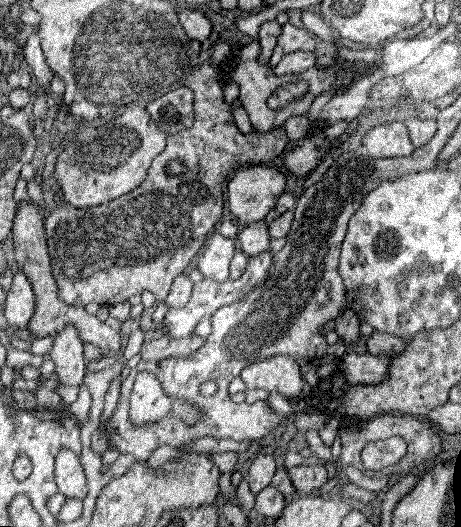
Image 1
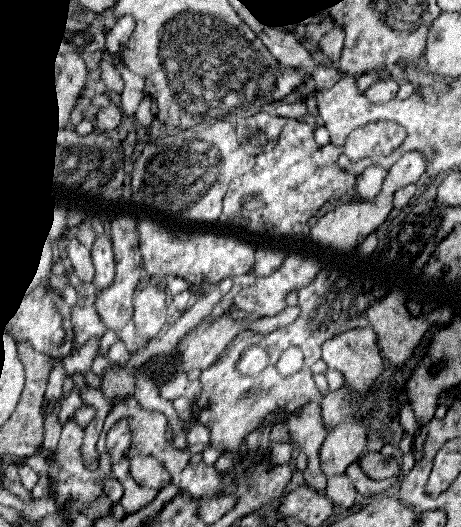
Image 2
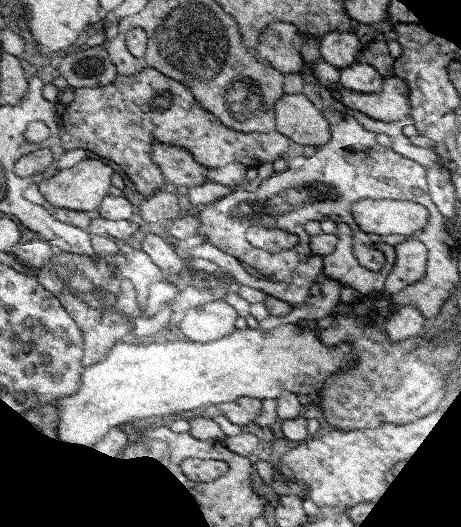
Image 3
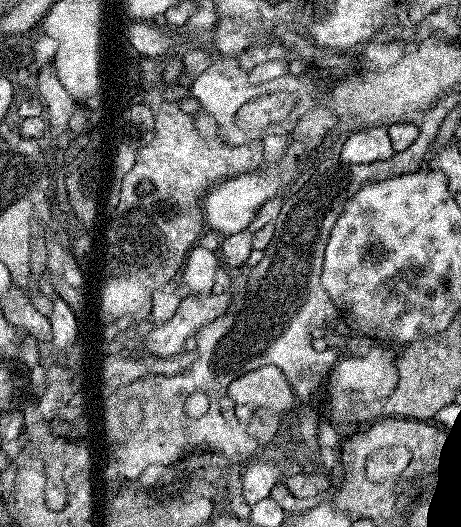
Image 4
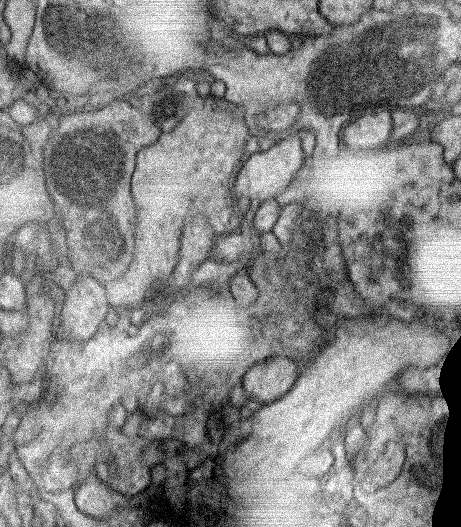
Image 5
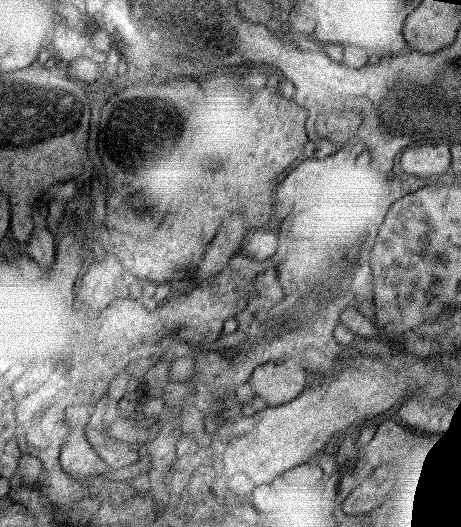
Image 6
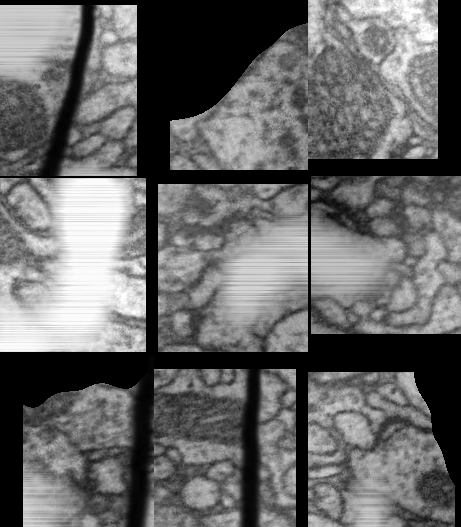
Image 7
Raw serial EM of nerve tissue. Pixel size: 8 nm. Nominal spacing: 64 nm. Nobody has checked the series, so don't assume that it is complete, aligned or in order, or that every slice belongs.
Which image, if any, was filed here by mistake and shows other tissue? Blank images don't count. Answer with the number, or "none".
none

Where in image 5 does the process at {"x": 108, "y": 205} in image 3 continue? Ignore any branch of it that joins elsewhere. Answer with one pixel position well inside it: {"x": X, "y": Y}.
{"x": 266, "y": 218}

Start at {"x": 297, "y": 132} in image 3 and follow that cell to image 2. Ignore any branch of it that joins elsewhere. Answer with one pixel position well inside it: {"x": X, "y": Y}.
{"x": 150, "y": 306}

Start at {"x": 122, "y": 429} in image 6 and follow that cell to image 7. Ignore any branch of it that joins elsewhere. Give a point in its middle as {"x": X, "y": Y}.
{"x": 404, "y": 294}

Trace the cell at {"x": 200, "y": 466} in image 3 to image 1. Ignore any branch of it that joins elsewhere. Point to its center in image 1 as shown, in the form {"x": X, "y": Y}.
{"x": 377, "y": 455}

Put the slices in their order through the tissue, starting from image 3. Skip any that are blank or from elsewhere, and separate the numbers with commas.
3, 5, 6, 7, 2, 4, 1

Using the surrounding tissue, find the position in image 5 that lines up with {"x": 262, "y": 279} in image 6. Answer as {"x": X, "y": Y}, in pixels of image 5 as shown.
{"x": 235, "y": 281}

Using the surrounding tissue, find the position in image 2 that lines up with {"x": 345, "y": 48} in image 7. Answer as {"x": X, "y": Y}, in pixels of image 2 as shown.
{"x": 266, "y": 102}

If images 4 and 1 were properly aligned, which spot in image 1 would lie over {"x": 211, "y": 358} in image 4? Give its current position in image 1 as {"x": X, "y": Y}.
{"x": 225, "y": 343}

